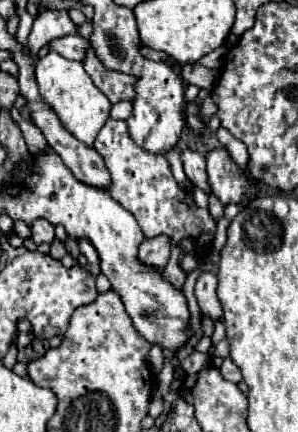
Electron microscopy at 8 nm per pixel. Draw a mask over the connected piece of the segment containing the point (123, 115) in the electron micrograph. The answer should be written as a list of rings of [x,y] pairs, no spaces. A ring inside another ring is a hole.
[[[118,102],[112,106],[112,118],[116,120],[128,120],[132,114],[132,102]]]

